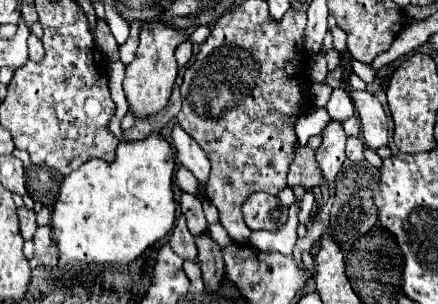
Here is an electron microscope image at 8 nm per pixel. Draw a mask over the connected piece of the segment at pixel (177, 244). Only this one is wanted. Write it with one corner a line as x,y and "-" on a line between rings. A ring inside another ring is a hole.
179,216
177,226
175,226
175,230
169,238
169,244
181,258
191,258
191,260
197,258
197,248
195,248
195,242
193,242
193,234
187,228
185,216

